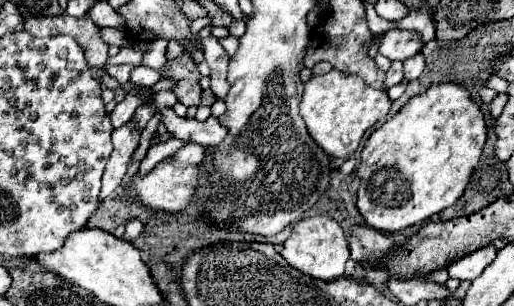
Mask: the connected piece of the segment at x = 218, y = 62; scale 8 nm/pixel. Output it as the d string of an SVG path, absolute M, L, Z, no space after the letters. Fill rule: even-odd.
M214 35L200 39L202 45L202 53L204 53L204 61L210 67L210 89L214 91L214 95L218 99L224 99L230 85L226 81L226 73L228 73L228 53L224 51L224 47L218 43L218 39Z

